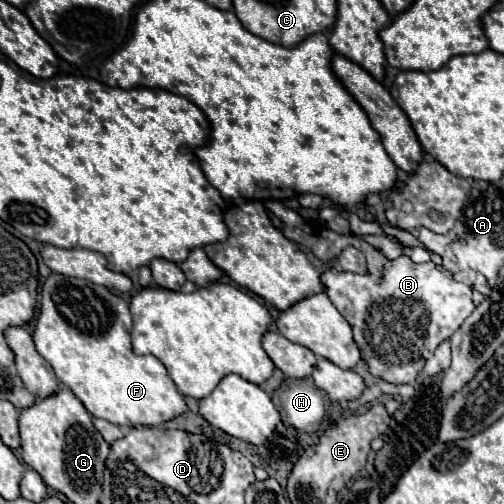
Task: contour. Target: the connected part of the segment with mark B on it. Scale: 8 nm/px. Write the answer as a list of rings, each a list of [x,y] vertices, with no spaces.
[[[266,201],[264,205],[286,223],[284,235],[288,239],[312,249],[312,253],[322,261],[334,259],[348,245],[358,247],[366,255],[368,275],[338,273],[330,269],[322,275],[322,283],[334,307],[352,325],[354,341],[358,343],[362,359],[368,363],[372,375],[394,385],[414,383],[416,375],[424,367],[424,361],[428,361],[436,347],[444,339],[450,339],[452,333],[474,311],[472,289],[454,281],[450,275],[444,275],[432,261],[416,265],[408,255],[388,261],[366,241],[338,235],[328,227],[310,227],[296,211],[286,209],[280,201]]]

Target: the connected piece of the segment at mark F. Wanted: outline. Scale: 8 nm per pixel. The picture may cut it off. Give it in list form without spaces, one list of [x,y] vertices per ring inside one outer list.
[[[54,273],[40,289],[40,315],[32,335],[36,349],[52,365],[62,385],[66,385],[94,417],[106,419],[120,427],[156,427],[184,415],[188,411],[186,401],[178,393],[166,367],[154,355],[136,355],[132,351],[130,331],[132,315],[128,303],[116,293],[110,295],[110,291],[102,285]]]

